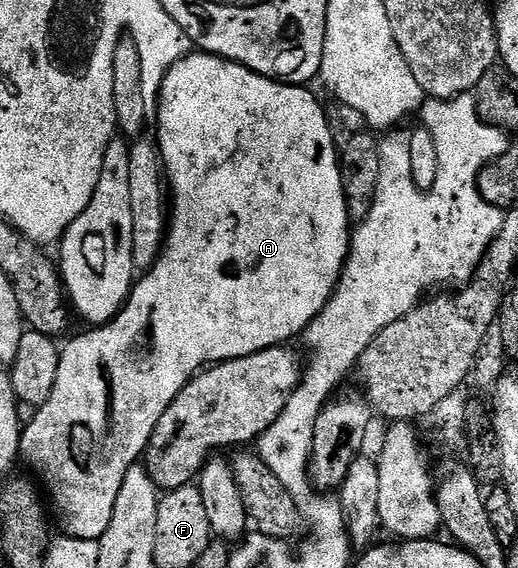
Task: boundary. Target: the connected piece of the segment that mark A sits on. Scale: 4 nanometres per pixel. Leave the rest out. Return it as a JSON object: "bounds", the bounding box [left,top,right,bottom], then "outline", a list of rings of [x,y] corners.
{"bounds":[20,54,351,541],"outline":[[[190,54],[190,55],[187,55],[187,56],[184,56],[184,57],[183,57],[183,58],[182,58],[182,60],[181,60],[181,61],[180,61],[180,62],[178,62],[178,63],[177,63],[177,65],[175,65],[175,67],[173,67],[173,68],[170,68],[170,70],[169,70],[169,73],[168,73],[168,74],[166,74],[166,75],[165,75],[165,81],[164,81],[164,83],[162,83],[162,84],[161,84],[161,86],[160,86],[160,89],[159,89],[159,95],[161,95],[161,105],[159,105],[159,106],[158,106],[158,108],[157,108],[157,105],[156,105],[156,108],[155,108],[155,124],[156,124],[156,120],[157,120],[157,132],[156,132],[156,131],[155,131],[155,139],[156,139],[156,142],[157,142],[157,146],[158,146],[158,148],[160,148],[160,150],[161,150],[161,162],[162,162],[162,164],[164,164],[164,165],[165,165],[165,175],[166,175],[166,177],[167,177],[167,184],[168,184],[168,187],[169,187],[169,188],[170,188],[170,189],[171,189],[171,215],[170,215],[170,216],[169,216],[169,217],[168,217],[168,220],[167,220],[167,235],[166,235],[166,238],[165,238],[165,246],[164,246],[164,248],[162,248],[162,250],[161,250],[161,256],[160,256],[160,258],[158,258],[158,260],[157,260],[157,261],[156,261],[156,263],[154,263],[154,264],[153,264],[153,267],[152,267],[152,268],[150,268],[150,269],[148,269],[148,271],[146,271],[146,272],[145,272],[145,273],[144,273],[144,275],[142,275],[142,276],[145,276],[145,277],[143,277],[143,278],[142,278],[142,280],[141,280],[141,277],[140,277],[140,279],[138,279],[138,280],[137,280],[137,281],[136,281],[136,283],[134,283],[134,286],[133,286],[133,291],[132,291],[132,292],[130,292],[130,294],[129,294],[129,298],[128,298],[128,300],[126,300],[126,302],[125,302],[125,304],[124,304],[124,306],[122,306],[122,307],[121,307],[121,311],[120,311],[120,312],[118,312],[118,314],[117,314],[117,317],[115,317],[115,319],[113,319],[113,320],[110,320],[110,321],[109,321],[109,323],[107,323],[107,324],[103,324],[103,325],[100,325],[100,326],[93,326],[93,327],[90,327],[90,328],[89,328],[89,329],[88,329],[88,330],[85,330],[85,331],[89,331],[89,332],[85,332],[85,333],[83,333],[83,334],[82,334],[82,336],[77,336],[77,337],[75,337],[75,338],[74,338],[74,340],[73,340],[73,341],[71,341],[71,342],[70,342],[70,344],[69,344],[69,345],[67,345],[67,346],[66,346],[66,345],[64,345],[64,347],[62,347],[62,348],[61,348],[61,357],[60,357],[60,358],[59,358],[59,374],[58,374],[58,376],[57,376],[57,377],[56,377],[56,378],[55,378],[55,390],[51,390],[51,398],[47,398],[47,402],[43,402],[43,406],[42,406],[42,407],[41,407],[41,408],[38,408],[38,409],[36,409],[36,411],[34,411],[34,412],[33,412],[33,413],[32,413],[32,415],[33,415],[33,421],[31,421],[31,422],[30,422],[30,424],[29,424],[29,421],[28,421],[28,423],[26,423],[26,424],[25,424],[25,425],[24,425],[24,428],[23,428],[23,431],[22,431],[22,433],[21,433],[21,450],[20,450],[20,455],[21,455],[21,456],[22,456],[22,457],[23,457],[23,460],[26,460],[26,462],[27,462],[27,463],[29,463],[29,464],[30,464],[30,466],[31,466],[31,467],[33,467],[33,468],[37,468],[37,472],[38,472],[38,474],[39,474],[39,475],[41,475],[41,480],[42,480],[42,481],[41,481],[41,480],[40,480],[40,483],[41,483],[41,484],[42,484],[42,485],[43,485],[43,488],[44,488],[44,484],[43,484],[43,483],[45,483],[45,488],[46,488],[46,489],[45,489],[45,488],[44,488],[44,491],[45,491],[45,492],[46,492],[46,493],[47,493],[47,500],[48,500],[48,503],[49,503],[49,504],[50,504],[50,505],[51,505],[51,508],[52,508],[52,504],[51,504],[51,503],[53,503],[53,508],[54,508],[54,510],[55,510],[55,511],[57,511],[57,516],[58,516],[58,518],[59,518],[59,519],[61,519],[61,528],[62,528],[62,530],[63,530],[63,531],[65,531],[65,532],[62,532],[62,533],[64,533],[64,535],[65,535],[65,536],[66,536],[66,537],[69,537],[69,538],[72,538],[72,539],[74,539],[74,540],[95,540],[95,541],[100,541],[100,539],[101,539],[101,536],[102,536],[102,534],[104,534],[104,533],[105,533],[105,531],[106,531],[106,530],[107,530],[107,526],[108,526],[108,525],[109,525],[109,524],[110,524],[110,523],[111,523],[111,514],[112,514],[112,513],[114,513],[114,511],[115,511],[115,498],[119,498],[119,490],[120,490],[120,489],[122,489],[122,487],[123,487],[123,480],[124,480],[124,478],[125,478],[125,475],[126,475],[126,474],[127,474],[127,472],[128,472],[128,471],[129,471],[129,470],[131,470],[131,469],[132,469],[132,468],[133,468],[133,465],[134,465],[134,464],[136,464],[136,463],[138,463],[138,461],[140,461],[140,460],[141,460],[141,459],[142,459],[142,457],[144,457],[144,455],[145,455],[145,448],[146,448],[146,446],[147,446],[147,445],[148,445],[148,444],[149,444],[149,439],[150,439],[150,438],[151,438],[151,434],[152,434],[152,433],[153,433],[153,431],[154,431],[154,430],[155,430],[155,426],[156,426],[156,425],[157,425],[157,423],[158,423],[158,422],[159,422],[159,418],[163,418],[163,410],[167,410],[167,406],[171,406],[171,402],[175,402],[175,398],[176,398],[176,397],[177,397],[177,395],[178,395],[178,394],[180,394],[180,393],[181,393],[181,392],[182,392],[182,390],[183,390],[183,389],[185,389],[185,388],[186,388],[186,386],[187,386],[187,385],[188,385],[188,384],[189,384],[189,382],[190,382],[190,380],[192,380],[192,379],[193,379],[193,377],[194,377],[194,376],[196,376],[196,375],[197,375],[197,373],[198,373],[198,372],[200,372],[200,371],[202,371],[202,369],[204,369],[204,368],[205,368],[205,367],[206,367],[206,366],[212,366],[212,365],[215,365],[215,364],[222,364],[222,362],[223,362],[223,361],[225,361],[225,360],[234,360],[234,359],[235,359],[235,358],[243,358],[243,357],[244,357],[244,356],[250,356],[250,355],[251,355],[251,354],[255,354],[255,353],[256,353],[256,352],[262,352],[262,351],[263,351],[263,350],[267,350],[267,349],[268,349],[268,348],[275,348],[275,347],[278,347],[278,346],[281,346],[281,345],[284,345],[284,344],[285,344],[285,343],[286,343],[286,342],[289,342],[289,339],[291,339],[291,338],[292,338],[292,336],[297,336],[297,337],[300,337],[300,336],[301,336],[301,335],[302,335],[302,333],[304,333],[304,331],[305,331],[305,327],[307,327],[307,325],[309,325],[309,323],[311,323],[311,321],[313,321],[313,320],[314,320],[314,319],[315,319],[315,317],[317,317],[317,315],[318,315],[318,314],[319,314],[319,313],[321,313],[321,311],[323,311],[323,310],[324,310],[324,309],[325,309],[325,307],[326,307],[326,306],[327,306],[327,302],[328,302],[328,301],[329,301],[329,300],[330,300],[330,298],[331,298],[331,297],[333,297],[333,291],[335,291],[335,290],[336,290],[336,289],[337,289],[337,283],[338,283],[338,282],[339,282],[339,278],[340,278],[340,277],[341,277],[341,272],[342,272],[342,271],[343,271],[343,269],[345,269],[345,259],[347,259],[347,258],[348,258],[348,257],[349,257],[349,241],[350,241],[350,239],[351,239],[351,221],[350,221],[350,218],[349,218],[349,211],[348,211],[348,210],[347,210],[347,202],[346,202],[346,201],[345,201],[345,191],[344,191],[344,190],[343,190],[343,178],[342,178],[342,177],[341,177],[341,166],[340,166],[340,163],[339,163],[339,144],[336,144],[336,142],[335,142],[335,141],[333,141],[333,128],[332,128],[332,126],[331,126],[331,125],[329,125],[329,120],[328,120],[328,118],[327,118],[327,117],[325,117],[325,112],[324,112],[324,110],[323,110],[323,109],[321,109],[321,104],[320,104],[320,102],[319,102],[319,101],[317,101],[317,100],[316,100],[316,98],[315,98],[315,97],[313,97],[313,96],[312,96],[312,94],[311,94],[311,93],[309,93],[309,92],[308,92],[308,91],[309,91],[309,90],[310,90],[310,89],[309,89],[309,88],[308,88],[308,87],[305,87],[305,86],[298,86],[298,85],[295,85],[295,84],[282,84],[282,83],[281,83],[281,81],[279,81],[279,80],[268,80],[268,78],[267,78],[267,77],[266,77],[266,76],[260,76],[260,75],[259,75],[259,73],[257,73],[257,72],[252,72],[252,71],[251,71],[251,70],[250,70],[250,69],[249,69],[249,68],[245,68],[245,67],[243,67],[243,65],[241,65],[241,64],[236,64],[236,63],[235,63],[235,61],[233,61],[233,60],[224,60],[224,59],[223,59],[223,58],[222,58],[222,56],[210,56],[210,55],[208,55],[208,54]]]}

